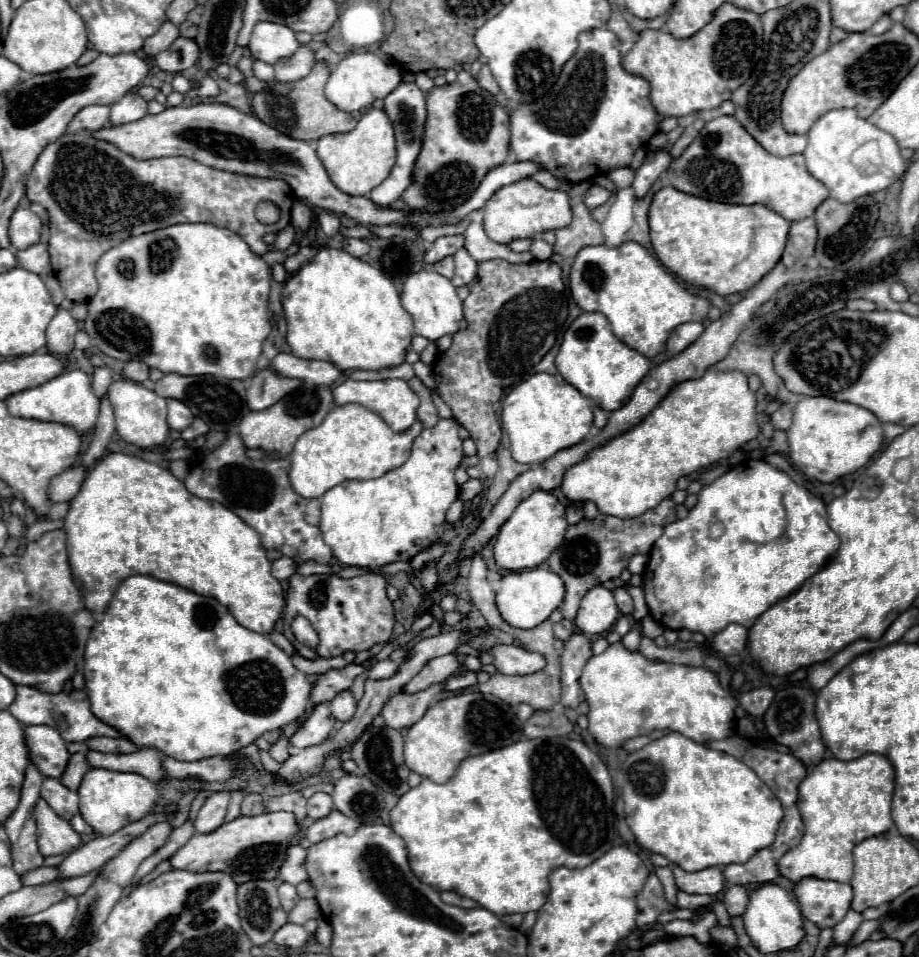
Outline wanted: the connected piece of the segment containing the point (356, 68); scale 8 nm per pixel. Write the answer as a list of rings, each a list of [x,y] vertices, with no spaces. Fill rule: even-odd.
[[[352,51],[334,67],[326,83],[326,97],[330,103],[338,105],[338,109],[346,109],[348,113],[352,113],[352,111],[370,107],[376,99],[384,99],[400,85],[400,81],[402,81],[402,75],[396,65],[382,61],[372,51]]]

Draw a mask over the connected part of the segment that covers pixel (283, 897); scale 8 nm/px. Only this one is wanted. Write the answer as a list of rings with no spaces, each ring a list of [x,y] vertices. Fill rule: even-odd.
[[[280,883],[278,885],[278,895],[280,895],[280,903],[284,907],[284,911],[288,913],[296,903],[298,903],[298,893],[296,893],[296,887],[290,885],[290,883]]]

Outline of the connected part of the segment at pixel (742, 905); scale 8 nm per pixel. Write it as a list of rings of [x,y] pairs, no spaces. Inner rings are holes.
[[[732,885],[724,893],[724,905],[730,917],[740,917],[748,905],[748,893],[742,885]]]

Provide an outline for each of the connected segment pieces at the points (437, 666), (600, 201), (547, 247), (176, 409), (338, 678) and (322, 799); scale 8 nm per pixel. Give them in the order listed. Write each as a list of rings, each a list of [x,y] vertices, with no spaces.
[[[456,653],[450,655],[442,655],[442,657],[434,657],[432,661],[428,661],[422,671],[406,685],[406,689],[410,689],[410,693],[422,691],[434,683],[442,683],[446,681],[450,675],[456,673],[456,669],[460,667],[460,661],[456,657]]]
[[[592,185],[590,191],[588,191],[586,197],[584,197],[584,205],[586,205],[588,209],[596,209],[596,207],[604,205],[604,203],[608,201],[608,197],[610,197],[610,193],[608,193],[604,187]]]
[[[534,239],[532,241],[532,247],[530,247],[530,253],[534,255],[536,261],[546,261],[554,253],[554,247],[550,243],[542,241],[542,239]]]
[[[168,399],[168,425],[170,429],[182,431],[192,423],[194,415],[182,401],[178,399]]]
[[[352,663],[352,665],[344,667],[344,669],[332,669],[326,675],[322,675],[322,679],[312,689],[310,707],[318,705],[318,703],[332,701],[340,691],[346,691],[360,673],[364,673],[364,667]]]
[[[314,793],[308,801],[308,817],[310,819],[322,819],[334,809],[332,797],[328,793]]]

